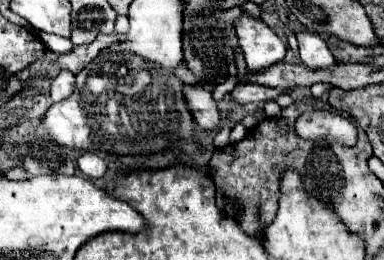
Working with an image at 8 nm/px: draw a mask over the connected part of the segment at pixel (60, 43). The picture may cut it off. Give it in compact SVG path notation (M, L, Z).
M38 32L39 39L45 44L46 48L57 52L57 54L69 54L73 50L73 44L69 38L49 34L46 32Z

